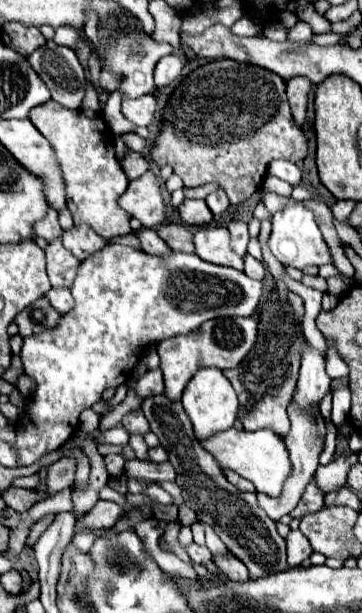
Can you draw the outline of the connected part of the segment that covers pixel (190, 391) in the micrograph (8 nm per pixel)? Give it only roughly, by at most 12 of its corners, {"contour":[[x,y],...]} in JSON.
{"contour":[[202,367],[182,405],[198,439],[232,427],[236,391],[216,367]]}

